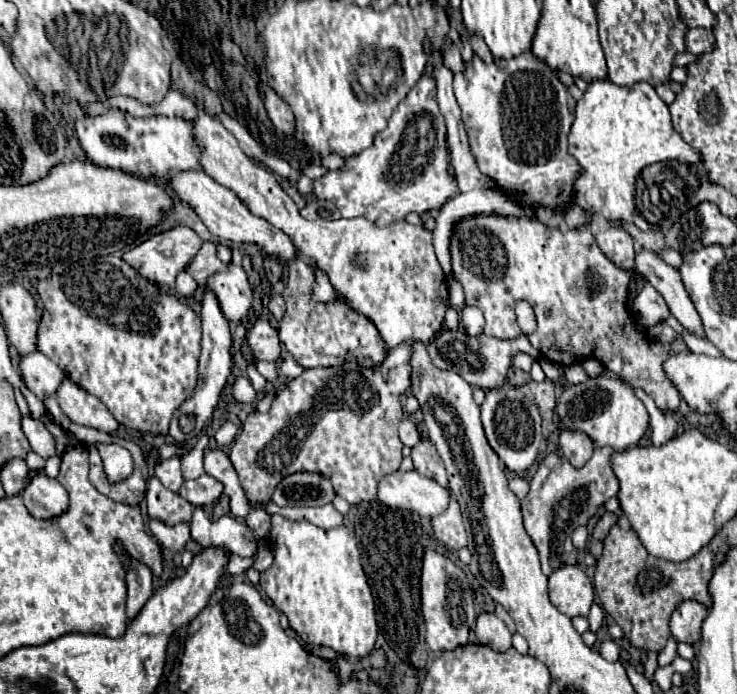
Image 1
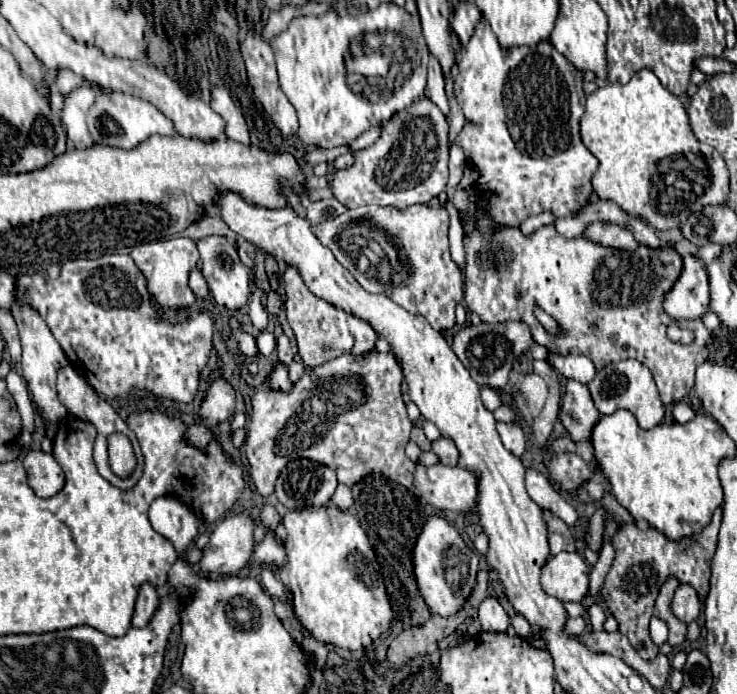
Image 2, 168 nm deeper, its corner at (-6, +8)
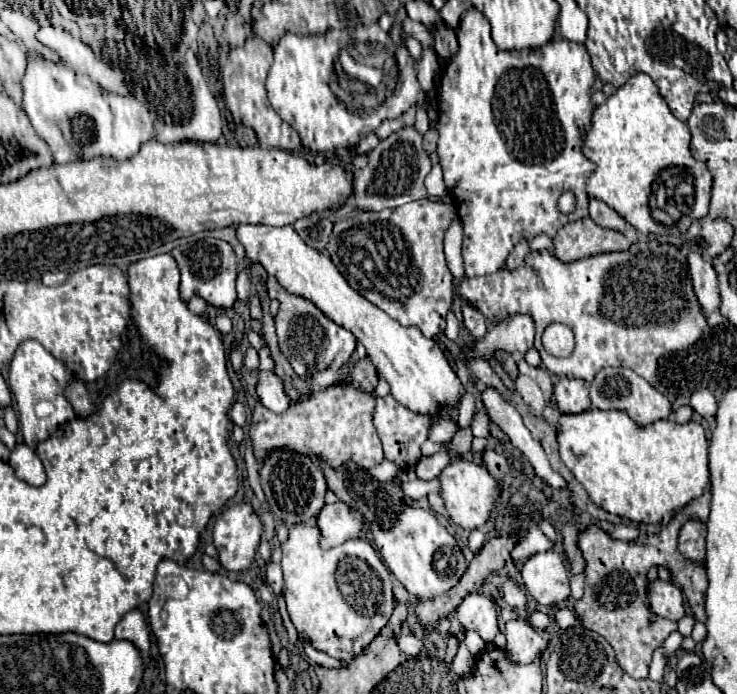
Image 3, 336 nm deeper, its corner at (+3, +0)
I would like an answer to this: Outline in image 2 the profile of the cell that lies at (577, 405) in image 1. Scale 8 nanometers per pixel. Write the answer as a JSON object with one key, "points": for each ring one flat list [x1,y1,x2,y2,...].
{"points":[[623,360,617,364,607,364,603,370,597,372,597,376,587,384,587,388,593,396,595,408,601,414,613,414,617,410,629,410,637,418,637,422,643,430,655,428,657,424,661,424,661,420,665,416,665,406,659,400,659,392,657,392,657,386,653,382,649,368,637,360]]}

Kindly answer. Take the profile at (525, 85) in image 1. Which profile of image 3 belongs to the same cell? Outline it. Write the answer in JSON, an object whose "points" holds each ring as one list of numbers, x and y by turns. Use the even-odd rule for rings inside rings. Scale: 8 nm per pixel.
{"points":[[470,8,460,26,458,26,458,42,460,42,460,50,458,54,448,62,448,66,444,68,444,72,440,74,438,80,438,158,440,158,440,166,442,166,442,174,444,174,444,184,448,188,448,192,454,196,456,200,456,212,460,216,462,228,464,228,464,242,462,242,462,258,464,258,464,268,466,268,466,276,468,278,476,278,476,276,486,276,486,274,494,274,498,272,504,262,506,256,512,252,512,248,526,238,528,242,540,234,546,236,554,236,558,228,562,228,568,222,580,220,584,216,588,216,588,194,586,194,586,182,590,178,590,174,596,170,596,164,590,162,584,154,582,154,582,142,586,132,590,130,590,118,594,112,594,104,592,104,592,84,596,80,596,72,592,68,592,60,590,54,586,50,584,44,574,44,568,40,550,40,540,48,530,48,530,50,498,50,496,44,492,42,490,36,490,24,488,20,484,20,482,12,476,12,476,8],[562,192,572,192,576,196,576,210,572,214,562,214,556,208,558,196]]}

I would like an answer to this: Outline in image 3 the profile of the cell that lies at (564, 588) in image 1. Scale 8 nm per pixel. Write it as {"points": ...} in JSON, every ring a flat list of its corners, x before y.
{"points":[[554,550,530,556,522,568,522,582,532,598,542,606,564,602,570,596,564,560]]}

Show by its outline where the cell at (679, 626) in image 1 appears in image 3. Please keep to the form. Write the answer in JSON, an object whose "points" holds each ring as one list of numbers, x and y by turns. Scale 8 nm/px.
{"points":[[656,578,654,582,650,582,648,590,646,590,646,600,648,600,652,612,656,612,662,618,680,620,686,614,682,590,668,580]]}

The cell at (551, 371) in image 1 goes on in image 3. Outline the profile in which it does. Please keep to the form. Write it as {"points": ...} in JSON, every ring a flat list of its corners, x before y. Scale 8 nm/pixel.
{"points":[[566,376,556,382,554,398,556,398,558,410,566,414,578,414,592,406,586,382,574,376]]}

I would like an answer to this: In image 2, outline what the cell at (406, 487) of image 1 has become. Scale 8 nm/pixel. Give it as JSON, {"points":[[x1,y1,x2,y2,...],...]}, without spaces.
{"points":[[435,464,429,468,421,468,417,466,415,476,413,476,413,484,419,492,419,496,431,504,437,510,453,510,453,512,471,512,475,508,475,498,477,498,477,480,473,476,473,472,463,470,459,466,443,466,443,464]]}

